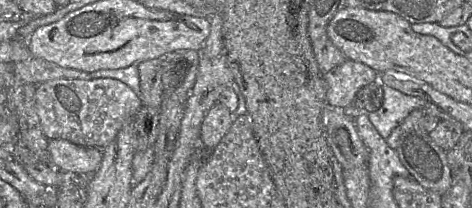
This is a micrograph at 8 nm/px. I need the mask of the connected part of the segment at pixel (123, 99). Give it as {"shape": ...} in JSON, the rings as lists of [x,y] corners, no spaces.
{"shape":[[[53,79],[36,86],[35,108],[44,135],[50,139],[68,140],[78,146],[104,149],[117,136],[124,123],[133,119],[140,111],[142,102],[130,87],[123,82],[111,79]]]}

